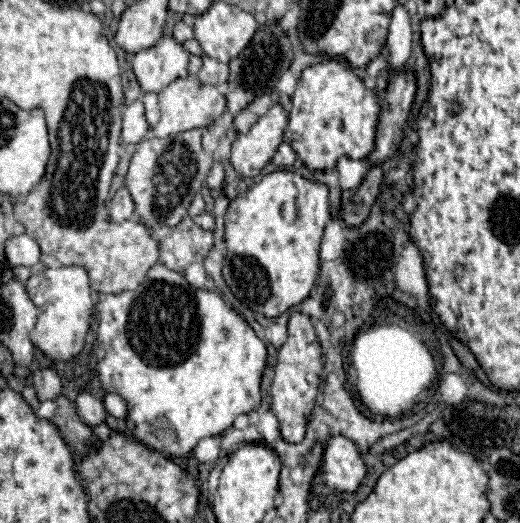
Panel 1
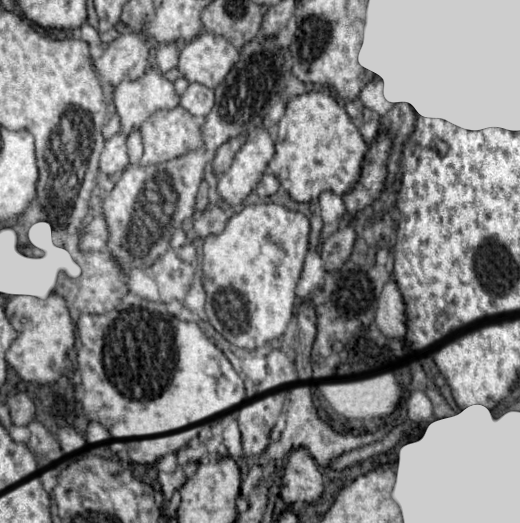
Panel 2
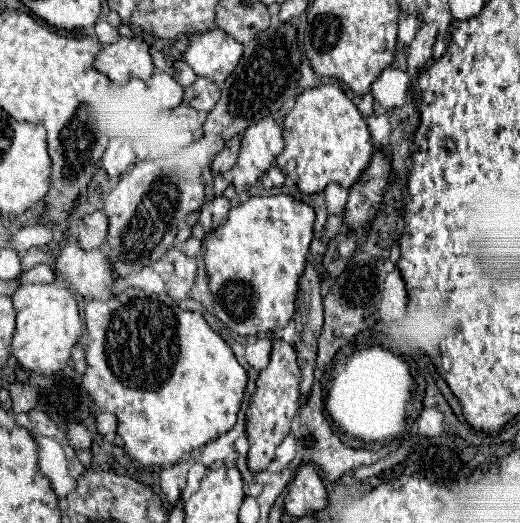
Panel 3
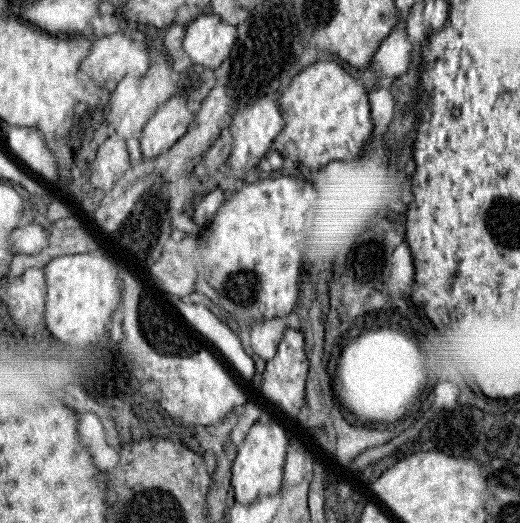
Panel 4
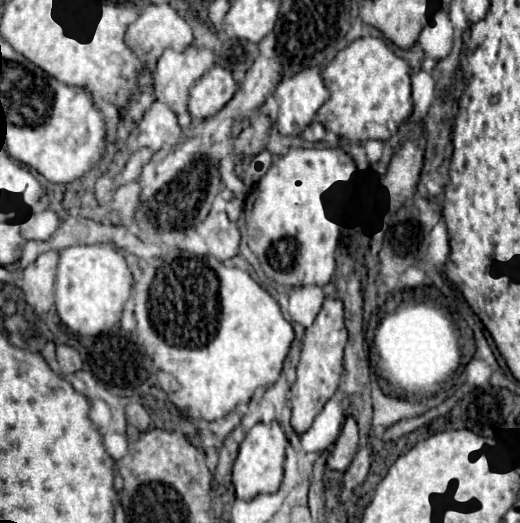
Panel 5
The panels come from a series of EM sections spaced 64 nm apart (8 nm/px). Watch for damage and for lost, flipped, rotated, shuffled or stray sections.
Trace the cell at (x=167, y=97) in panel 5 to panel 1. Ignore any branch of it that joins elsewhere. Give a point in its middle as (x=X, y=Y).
(x=155, y=69)

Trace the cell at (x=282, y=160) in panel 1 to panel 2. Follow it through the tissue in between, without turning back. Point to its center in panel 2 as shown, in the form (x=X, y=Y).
(x=269, y=186)

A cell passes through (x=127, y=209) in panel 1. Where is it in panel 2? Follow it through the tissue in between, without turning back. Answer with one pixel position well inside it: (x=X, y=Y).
(x=95, y=237)

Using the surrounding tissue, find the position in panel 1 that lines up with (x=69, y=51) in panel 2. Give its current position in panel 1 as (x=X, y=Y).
(x=81, y=29)

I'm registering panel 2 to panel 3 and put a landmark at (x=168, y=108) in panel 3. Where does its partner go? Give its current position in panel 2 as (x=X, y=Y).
(x=160, y=115)

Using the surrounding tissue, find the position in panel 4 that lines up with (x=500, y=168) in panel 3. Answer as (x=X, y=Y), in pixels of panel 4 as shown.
(x=506, y=132)

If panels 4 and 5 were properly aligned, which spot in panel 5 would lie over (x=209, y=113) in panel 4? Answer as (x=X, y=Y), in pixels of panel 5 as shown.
(x=254, y=83)

